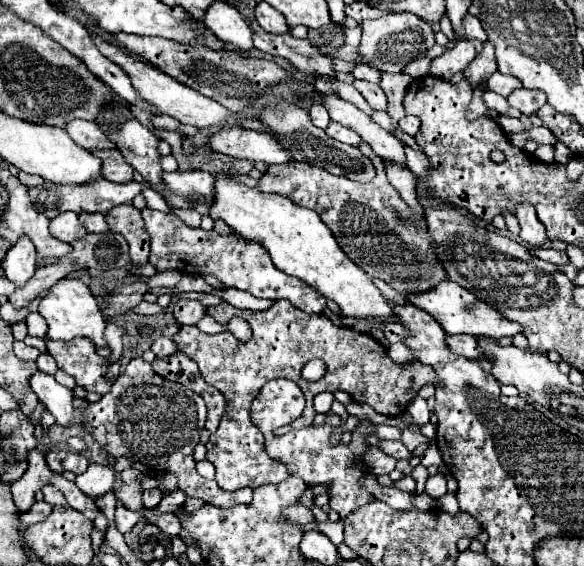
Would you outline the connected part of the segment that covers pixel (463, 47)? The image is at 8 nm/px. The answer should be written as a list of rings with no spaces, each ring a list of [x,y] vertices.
[[[458,41],[456,47],[448,49],[444,55],[440,55],[432,61],[430,75],[448,81],[454,73],[464,71],[474,57],[476,57],[474,43],[472,41]]]

